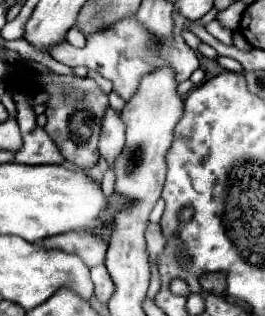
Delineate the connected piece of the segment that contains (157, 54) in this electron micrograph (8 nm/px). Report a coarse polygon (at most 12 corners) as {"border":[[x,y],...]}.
{"border":[[136,18],[50,56],[112,80],[128,100],[156,66],[178,82],[198,68],[196,52],[176,34],[146,32]]}

